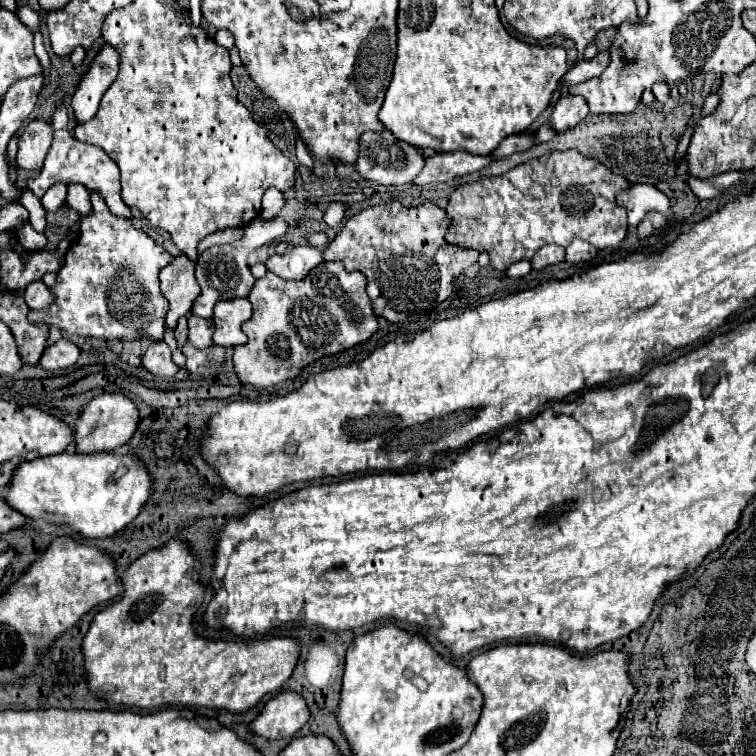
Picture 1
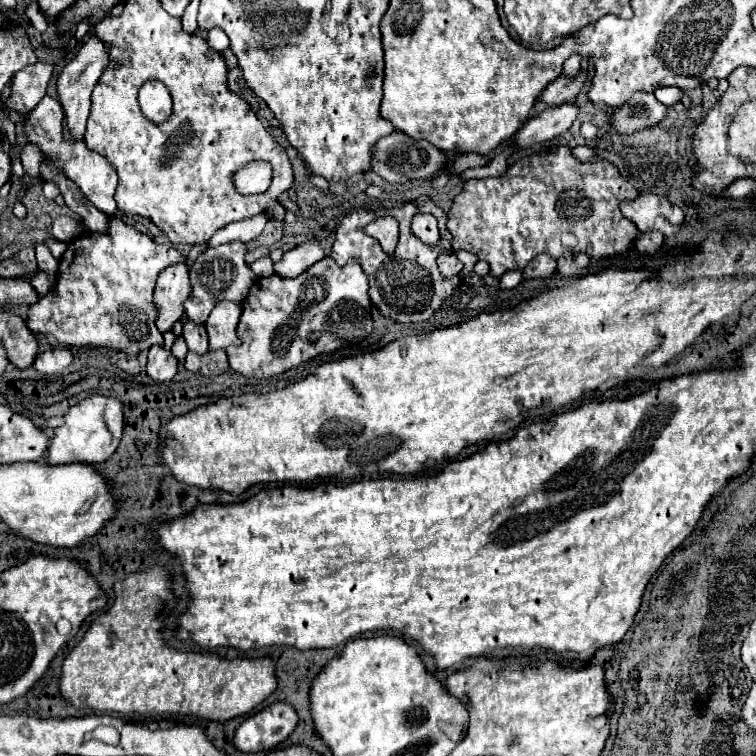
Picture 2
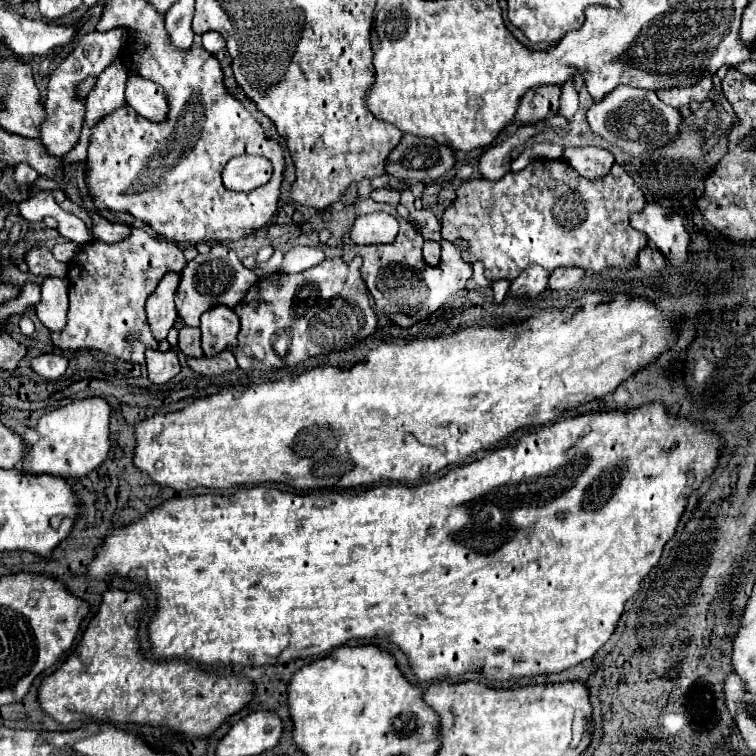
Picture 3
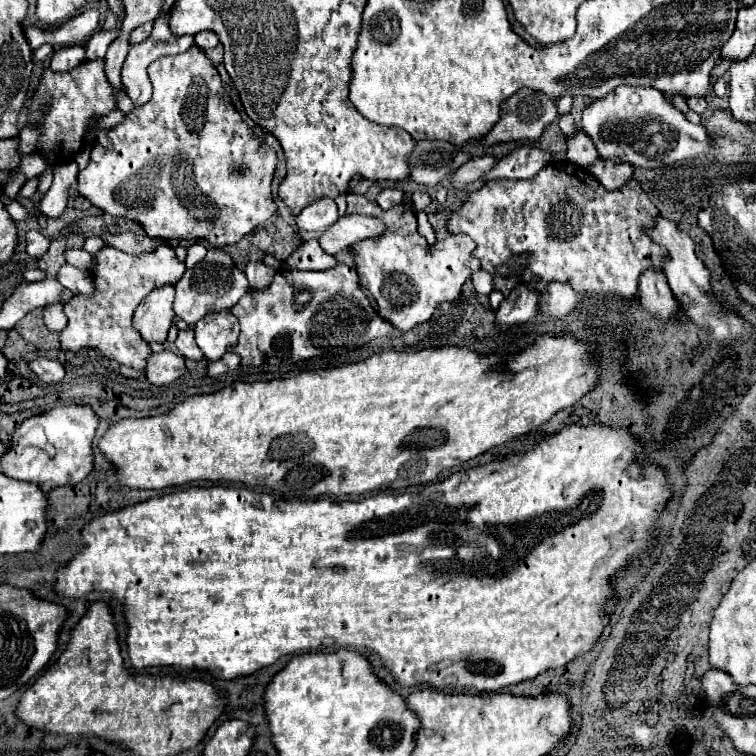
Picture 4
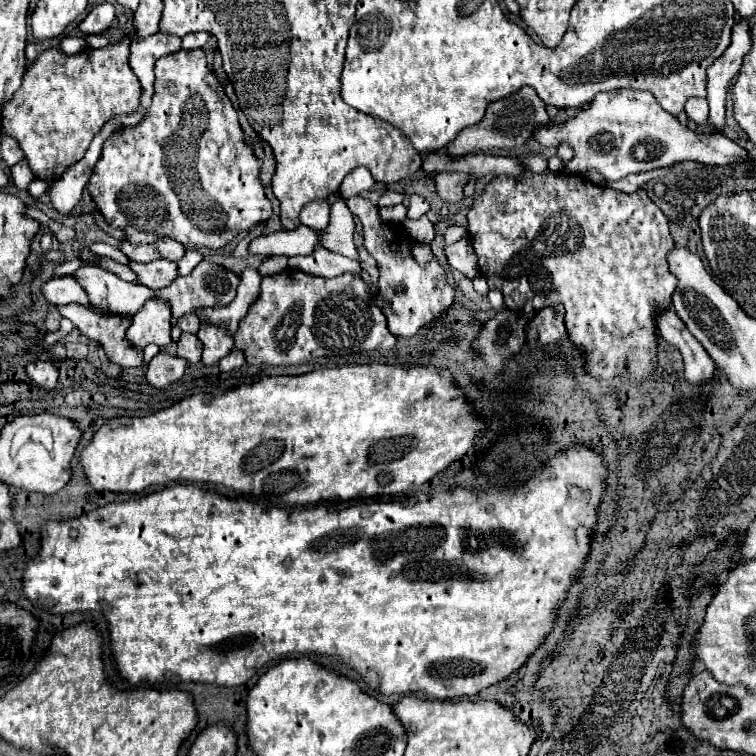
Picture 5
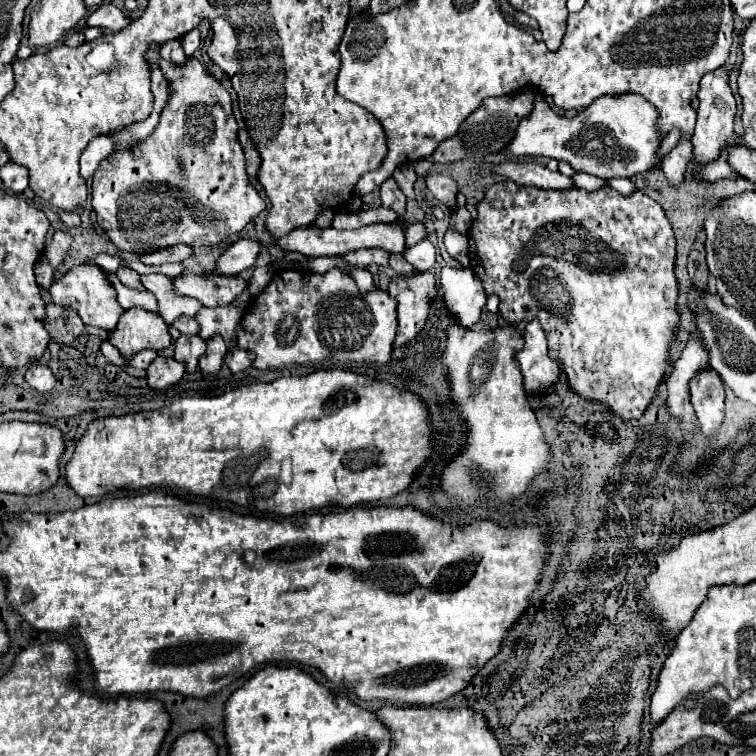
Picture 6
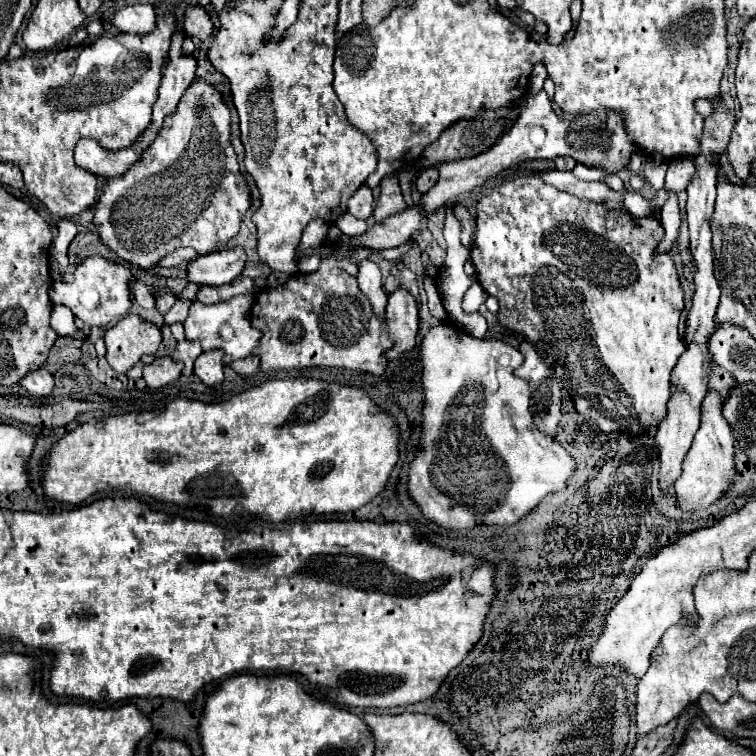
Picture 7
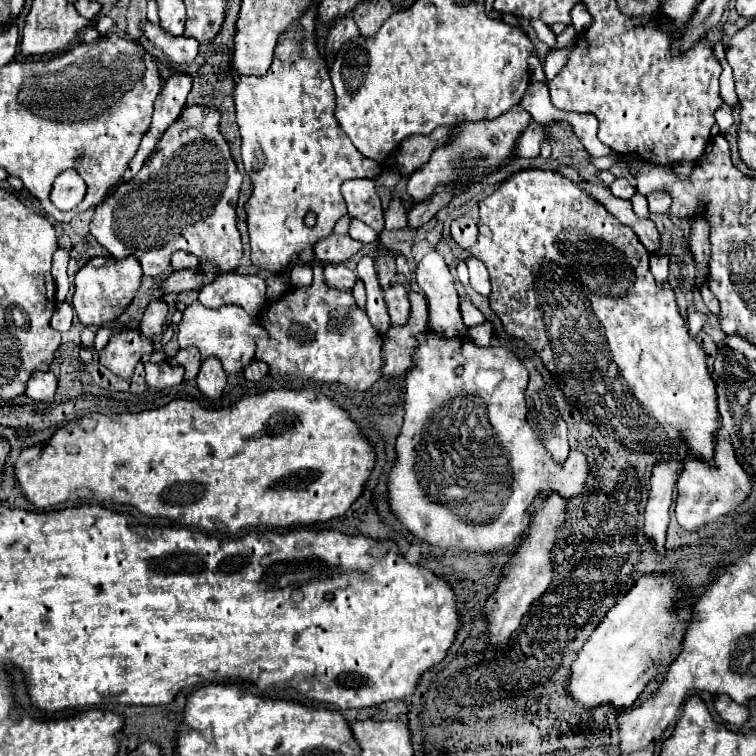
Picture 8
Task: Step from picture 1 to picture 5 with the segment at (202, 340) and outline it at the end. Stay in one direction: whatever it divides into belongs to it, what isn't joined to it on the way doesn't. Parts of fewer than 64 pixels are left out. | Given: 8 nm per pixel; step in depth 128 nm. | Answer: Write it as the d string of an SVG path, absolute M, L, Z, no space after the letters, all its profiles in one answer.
M182 334L178 340L178 356L190 364L198 364L202 356L202 344L194 334Z

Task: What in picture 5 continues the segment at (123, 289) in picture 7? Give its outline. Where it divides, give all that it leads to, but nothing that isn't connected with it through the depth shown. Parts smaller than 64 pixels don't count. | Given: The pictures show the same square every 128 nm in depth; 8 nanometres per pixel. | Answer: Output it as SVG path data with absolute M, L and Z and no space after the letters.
M72 276L52 278L50 282L46 282L46 284L42 286L42 292L44 292L46 300L52 302L52 304L56 304L56 306L76 302L76 304L84 304L84 306L92 308L92 312L96 312L98 316L114 316L114 314L108 312L108 310L96 308L96 306L88 300L88 294L84 292L84 288L80 288L80 284L76 284L76 280L72 280Z

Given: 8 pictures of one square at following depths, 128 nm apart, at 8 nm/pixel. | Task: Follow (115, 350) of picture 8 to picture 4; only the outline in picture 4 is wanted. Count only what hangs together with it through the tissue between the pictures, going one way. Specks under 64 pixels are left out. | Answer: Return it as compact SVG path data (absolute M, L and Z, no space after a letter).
M174 286L158 288L146 296L146 300L134 312L132 326L140 332L146 342L164 344L168 338L168 330L174 322Z

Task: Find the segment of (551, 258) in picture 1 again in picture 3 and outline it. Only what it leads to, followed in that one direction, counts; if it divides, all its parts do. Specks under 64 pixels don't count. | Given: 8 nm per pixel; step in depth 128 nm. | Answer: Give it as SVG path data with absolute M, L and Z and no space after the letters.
M530 266L526 268L516 280L512 280L508 294L514 298L538 298L546 290L548 282L548 272L540 266Z

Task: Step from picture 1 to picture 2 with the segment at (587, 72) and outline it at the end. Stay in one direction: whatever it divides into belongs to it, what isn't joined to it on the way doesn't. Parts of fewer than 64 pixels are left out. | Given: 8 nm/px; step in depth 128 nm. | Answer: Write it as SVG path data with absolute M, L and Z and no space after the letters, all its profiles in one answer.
M580 72L574 80L568 80L564 76L558 76L552 84L548 84L548 88L544 88L544 92L540 94L538 104L546 104L546 106L560 106L560 104L570 104L576 100L578 92L582 90L582 82L584 82L586 74Z

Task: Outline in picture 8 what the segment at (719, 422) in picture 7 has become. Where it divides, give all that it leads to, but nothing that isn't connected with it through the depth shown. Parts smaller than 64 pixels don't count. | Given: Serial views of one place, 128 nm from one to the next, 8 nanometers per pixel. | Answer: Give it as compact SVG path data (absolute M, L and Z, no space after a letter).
M720 432L716 434L716 464L714 468L710 464L704 464L696 458L690 458L684 464L684 470L676 484L678 498L676 498L676 518L682 530L686 532L698 532L700 528L708 526L710 522L716 522L720 516L728 516L728 512L734 512L752 492L752 486L748 482L746 472L736 462L734 450L730 440L726 440Z

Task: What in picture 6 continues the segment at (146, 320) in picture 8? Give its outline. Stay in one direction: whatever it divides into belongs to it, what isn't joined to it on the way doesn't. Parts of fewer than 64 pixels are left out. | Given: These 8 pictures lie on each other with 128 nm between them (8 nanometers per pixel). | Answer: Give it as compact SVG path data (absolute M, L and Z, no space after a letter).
M120 268L120 270L116 272L116 276L118 276L118 280L120 280L124 286L130 286L130 288L136 288L136 290L144 290L138 272L134 272L134 270L130 270L130 268Z

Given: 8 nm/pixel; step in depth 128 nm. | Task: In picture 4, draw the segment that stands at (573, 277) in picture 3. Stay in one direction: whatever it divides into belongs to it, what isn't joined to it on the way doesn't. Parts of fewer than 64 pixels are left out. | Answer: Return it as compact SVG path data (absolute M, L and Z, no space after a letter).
M550 284L548 294L540 300L540 312L548 318L564 318L578 304L574 290L566 284Z

